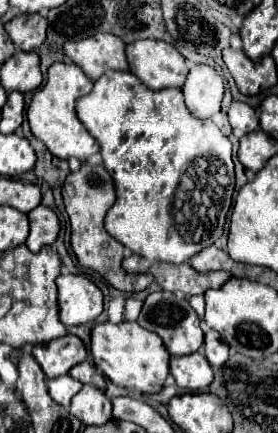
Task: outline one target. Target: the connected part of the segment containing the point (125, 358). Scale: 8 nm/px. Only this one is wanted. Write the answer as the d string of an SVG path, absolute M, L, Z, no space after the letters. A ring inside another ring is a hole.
M137 322L95 324L91 330L91 354L95 358L95 366L103 370L113 384L137 388L139 392L161 392L169 374L169 354L163 340L149 330L143 330Z

